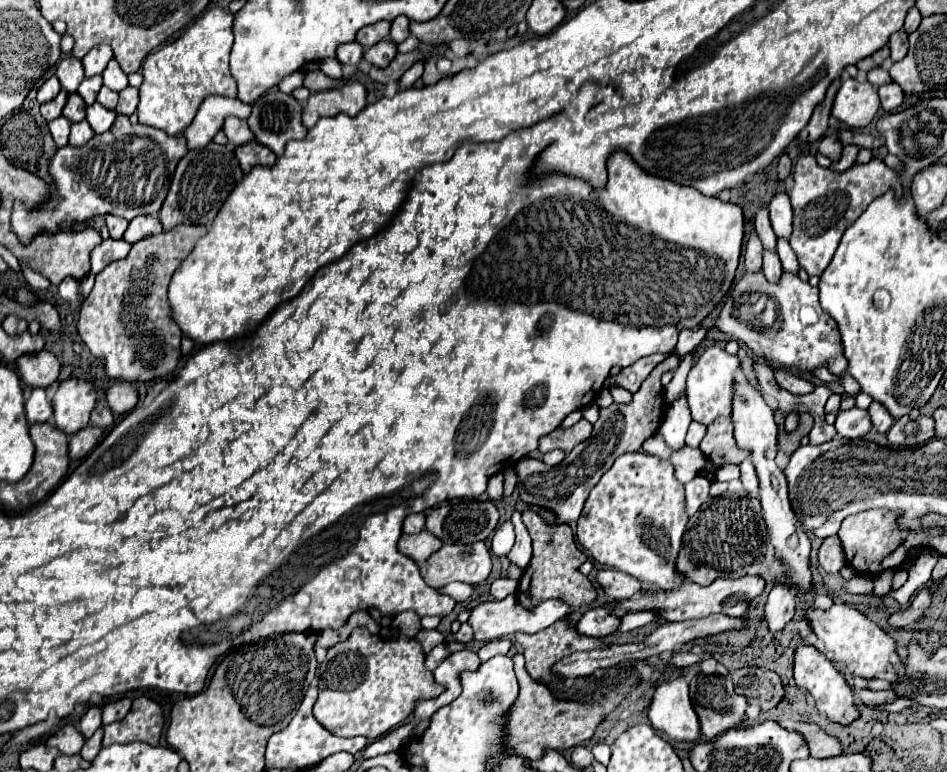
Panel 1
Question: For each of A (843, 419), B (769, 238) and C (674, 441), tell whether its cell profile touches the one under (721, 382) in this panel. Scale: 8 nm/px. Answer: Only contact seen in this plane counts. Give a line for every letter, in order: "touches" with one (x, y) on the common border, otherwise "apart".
A: apart
B: apart
C: touches (688, 406)

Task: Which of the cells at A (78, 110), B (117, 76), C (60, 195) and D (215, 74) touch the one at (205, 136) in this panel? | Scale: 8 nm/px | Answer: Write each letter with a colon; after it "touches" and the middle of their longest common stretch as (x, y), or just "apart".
A: apart
B: apart
C: touches (185, 141)
D: touches (201, 104)

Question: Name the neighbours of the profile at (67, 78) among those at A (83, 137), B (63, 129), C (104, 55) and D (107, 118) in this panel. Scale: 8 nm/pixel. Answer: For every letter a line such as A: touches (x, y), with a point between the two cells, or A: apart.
A: apart
B: apart
C: touches (83, 68)
D: apart

